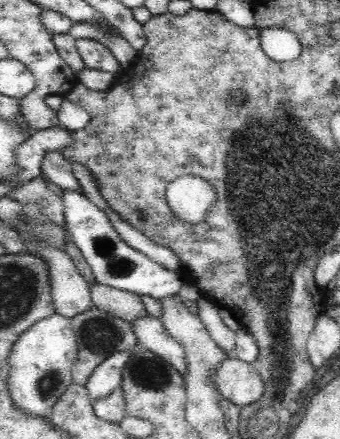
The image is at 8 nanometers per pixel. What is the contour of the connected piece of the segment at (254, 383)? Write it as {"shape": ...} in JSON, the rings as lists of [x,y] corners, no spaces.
{"shape":[[[225,359],[213,375],[214,383],[231,403],[240,408],[253,403],[263,393],[263,380],[251,363]]]}

